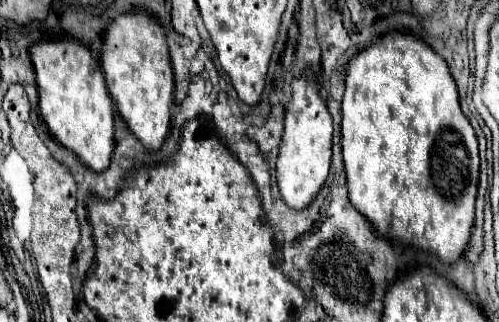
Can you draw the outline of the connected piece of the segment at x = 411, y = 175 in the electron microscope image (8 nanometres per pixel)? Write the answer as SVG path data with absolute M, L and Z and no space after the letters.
M388 32L382 38L378 38L376 44L364 48L348 62L344 84L346 84L346 90L344 90L344 98L342 98L342 156L344 156L346 186L348 186L350 202L362 216L366 216L366 220L374 226L376 234L380 238L384 238L386 242L396 244L402 240L404 244L410 244L418 250L426 250L426 252L434 254L440 262L446 262L446 264L456 262L466 252L470 236L472 236L472 228L474 228L474 202L476 202L476 188L478 188L480 158L478 158L476 134L474 134L468 118L460 110L456 82L450 76L448 64L444 62L442 56L438 56L432 48L428 48L420 38L414 38L404 32Z

